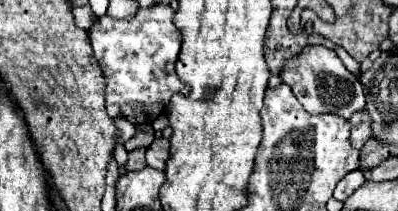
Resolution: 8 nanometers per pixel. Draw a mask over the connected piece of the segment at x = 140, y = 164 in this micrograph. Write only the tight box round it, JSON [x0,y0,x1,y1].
[123,147,147,173]

